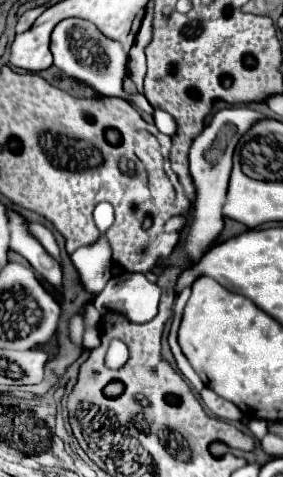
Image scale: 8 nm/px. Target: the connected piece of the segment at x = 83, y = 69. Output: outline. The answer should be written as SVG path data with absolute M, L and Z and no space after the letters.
M67 18L61 24L57 24L51 34L51 52L55 58L55 66L67 78L73 78L77 82L91 86L103 98L113 98L113 96L125 98L125 100L133 102L135 106L139 106L141 110L145 110L149 114L153 112L153 108L145 96L125 94L123 80L127 78L129 54L121 48L121 44L117 44L117 40L109 40L103 32L99 32L99 28L93 22L83 20L83 18Z

